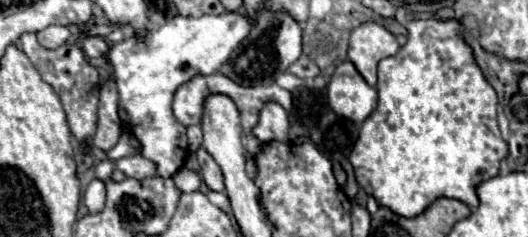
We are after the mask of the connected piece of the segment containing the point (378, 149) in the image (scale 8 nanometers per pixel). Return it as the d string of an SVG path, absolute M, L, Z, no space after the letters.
M412 20L408 26L408 42L398 50L398 54L388 56L384 60L378 62L378 106L376 110L364 120L360 136L350 152L350 164L354 168L354 176L356 182L360 184L360 188L364 188L364 192L368 196L374 196L376 202L388 210L392 210L398 216L404 218L414 218L418 214L422 214L434 200L446 196L446 198L456 198L464 204L468 204L472 210L478 208L478 196L476 196L476 184L480 184L480 180L490 180L492 176L498 176L500 170L500 160L506 158L508 154L508 144L502 140L500 130L498 130L498 120L496 120L496 108L498 108L498 96L494 92L494 88L490 86L490 82L484 78L480 66L474 60L472 48L464 42L462 38L462 26L456 20Z

